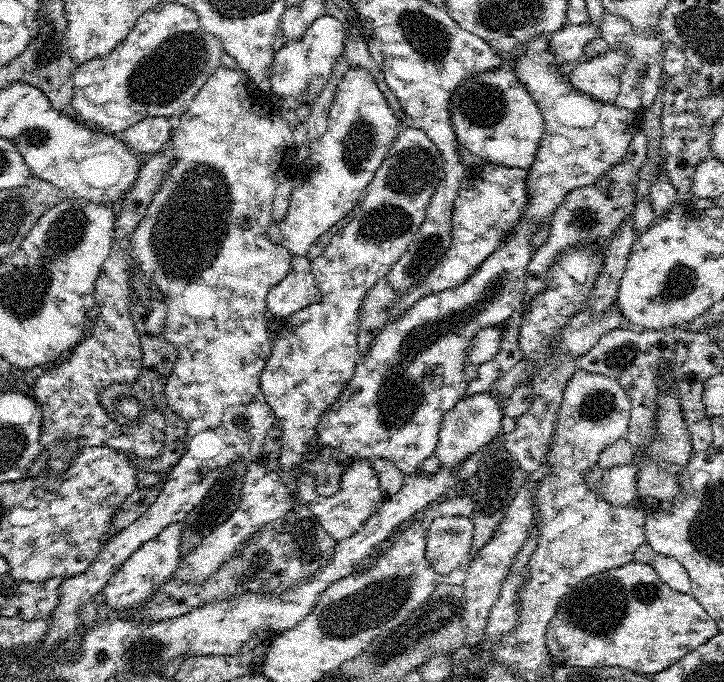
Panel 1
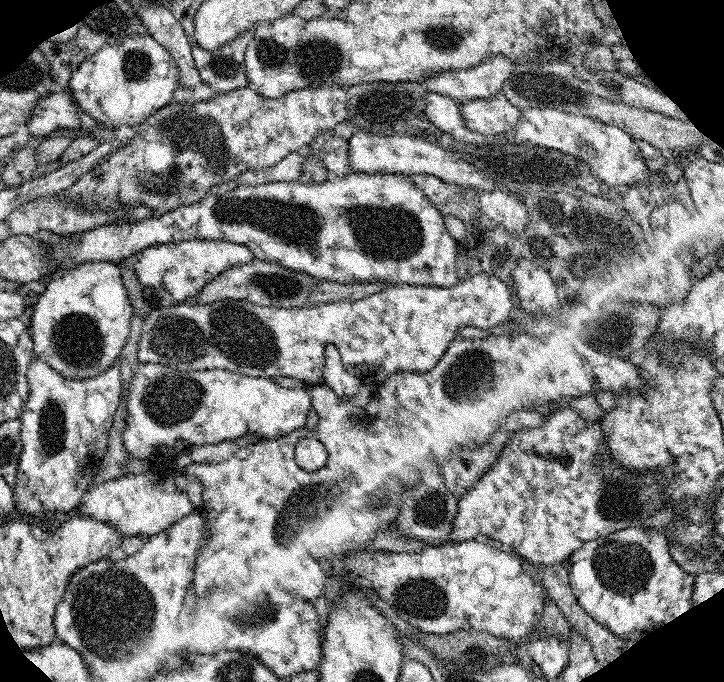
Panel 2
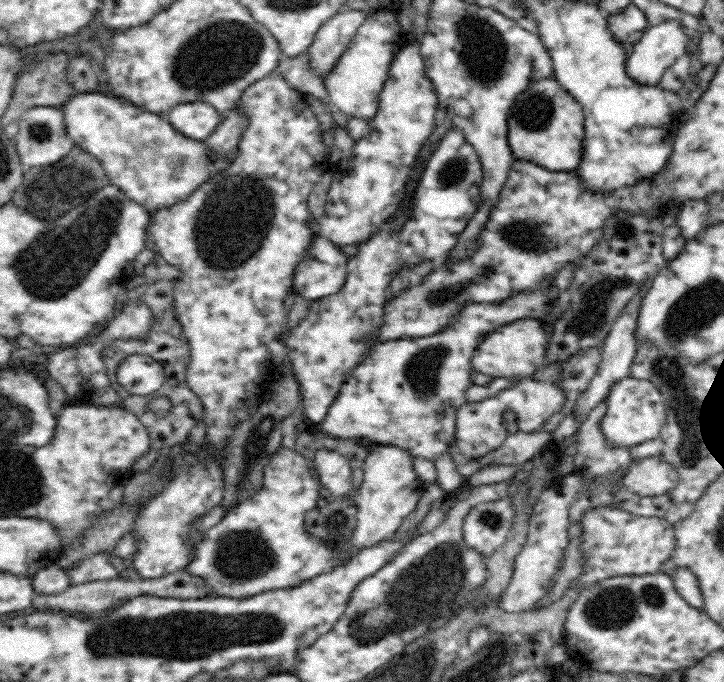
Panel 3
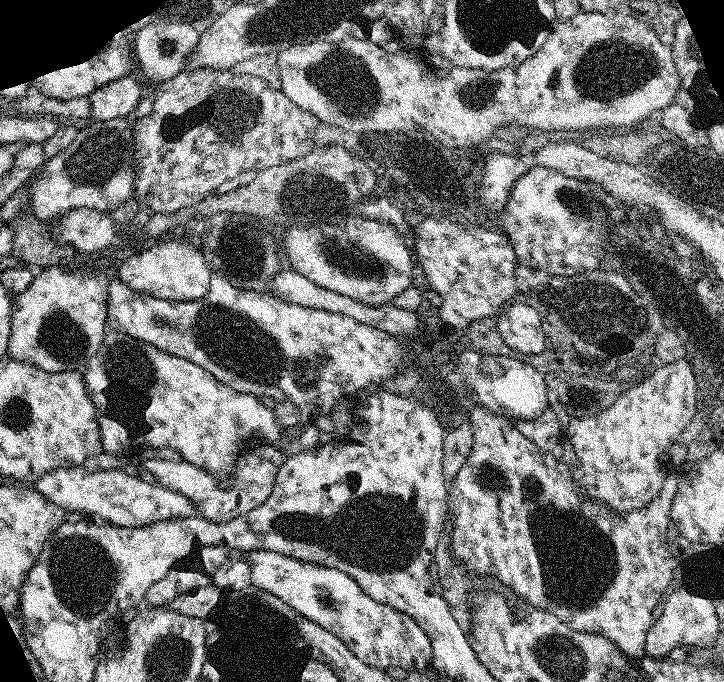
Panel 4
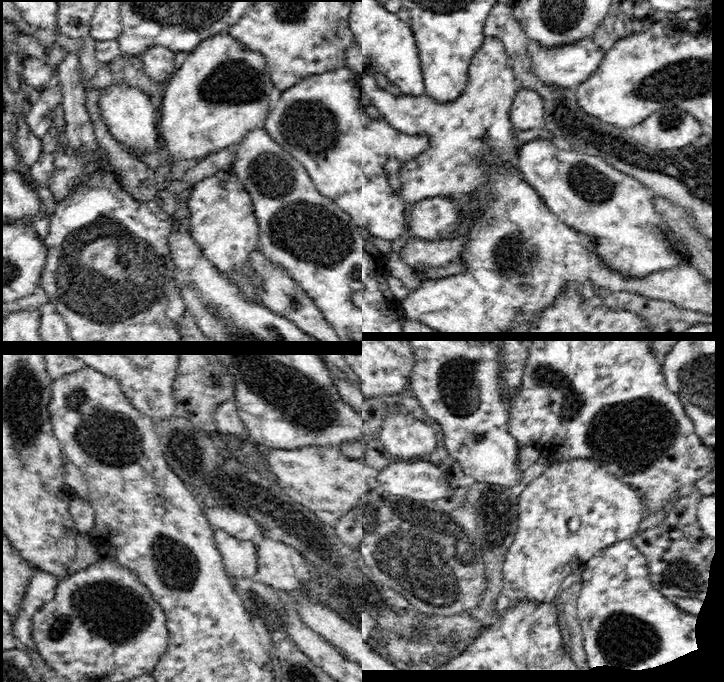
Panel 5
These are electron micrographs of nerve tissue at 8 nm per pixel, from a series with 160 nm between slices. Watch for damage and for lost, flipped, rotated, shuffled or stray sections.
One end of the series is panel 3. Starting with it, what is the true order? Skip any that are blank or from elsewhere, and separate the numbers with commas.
3, 1, 2, 5, 4

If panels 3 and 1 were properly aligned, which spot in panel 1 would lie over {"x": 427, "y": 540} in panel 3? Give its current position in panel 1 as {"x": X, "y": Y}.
{"x": 395, "y": 547}

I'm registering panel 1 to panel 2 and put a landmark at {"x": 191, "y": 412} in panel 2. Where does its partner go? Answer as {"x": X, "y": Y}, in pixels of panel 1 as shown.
{"x": 345, "y": 139}

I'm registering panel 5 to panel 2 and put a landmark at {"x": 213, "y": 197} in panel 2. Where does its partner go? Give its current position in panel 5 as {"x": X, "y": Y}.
{"x": 167, "y": 281}

